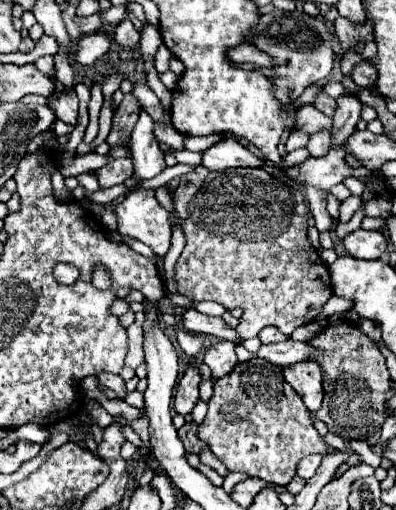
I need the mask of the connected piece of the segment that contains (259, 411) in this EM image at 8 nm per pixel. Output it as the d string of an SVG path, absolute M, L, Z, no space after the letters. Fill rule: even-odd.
M253 358L249 362L237 364L231 374L215 380L215 394L209 400L209 412L197 430L199 440L207 442L211 452L227 466L229 472L243 472L257 476L269 484L285 486L295 476L297 462L309 454L327 454L327 446L319 432L315 430L309 410L303 400L293 392L289 382L283 378L283 368L269 364L265 360Z

